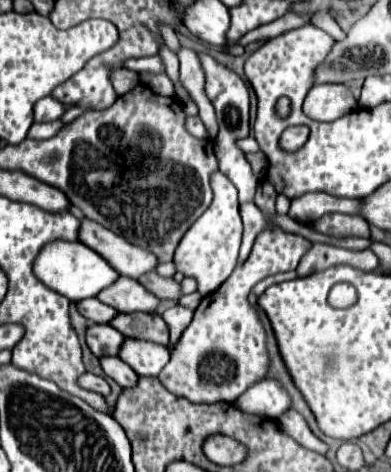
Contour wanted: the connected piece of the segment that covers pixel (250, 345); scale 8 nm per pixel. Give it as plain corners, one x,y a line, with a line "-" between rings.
259,182
255,204
263,210
265,220
271,224
271,228
263,230
257,236
249,258
243,264
239,264
237,270
233,270
233,274
221,284
221,288
201,300
191,324
183,332
179,344
171,350
169,364
157,376
159,382
171,394
183,396
197,404
199,402
231,404
249,386
265,378
269,368
269,358
265,350
265,330
259,322
257,312
247,302
247,294
259,280
277,272
295,270
301,256
311,246
309,240
305,240
303,236
289,234
271,222
271,216
275,214
275,198
277,198
275,188
271,184

